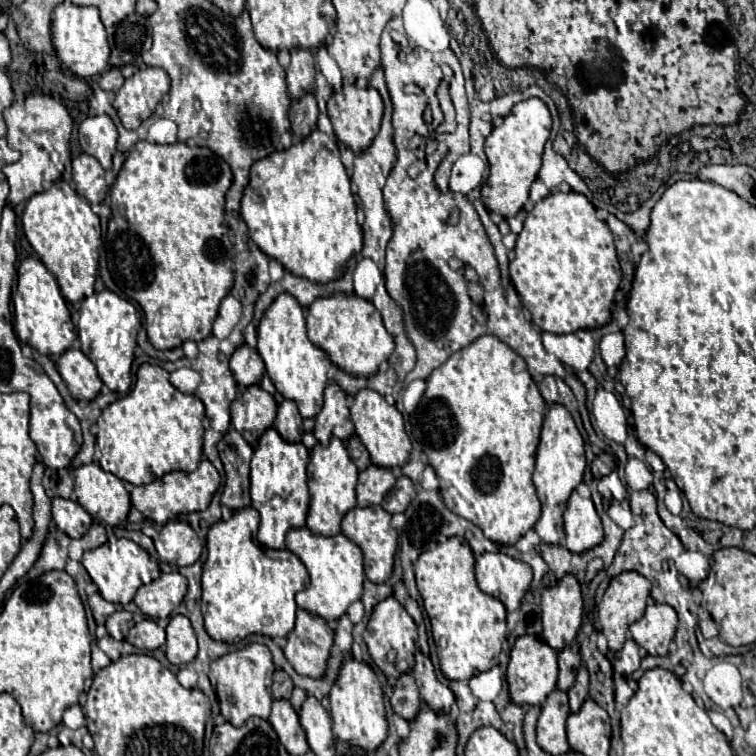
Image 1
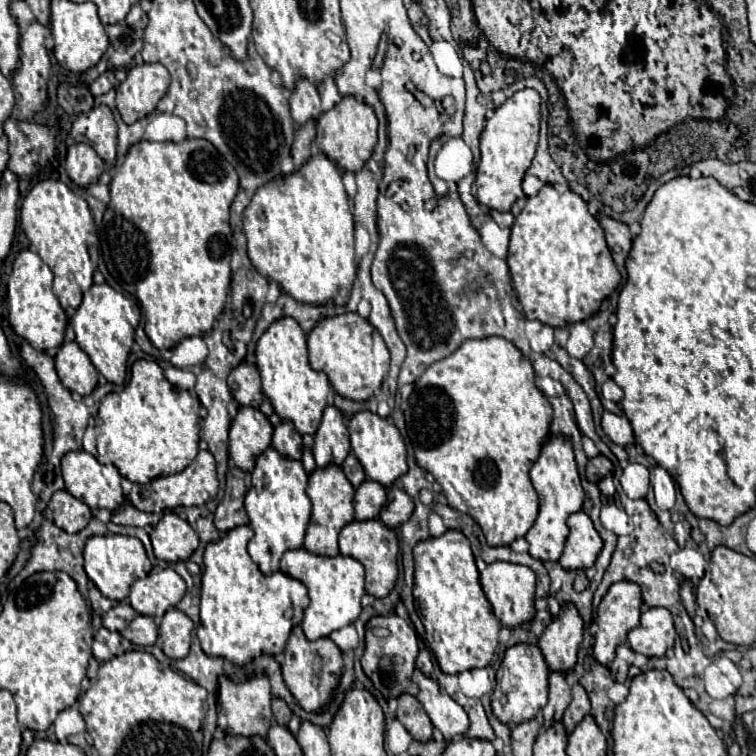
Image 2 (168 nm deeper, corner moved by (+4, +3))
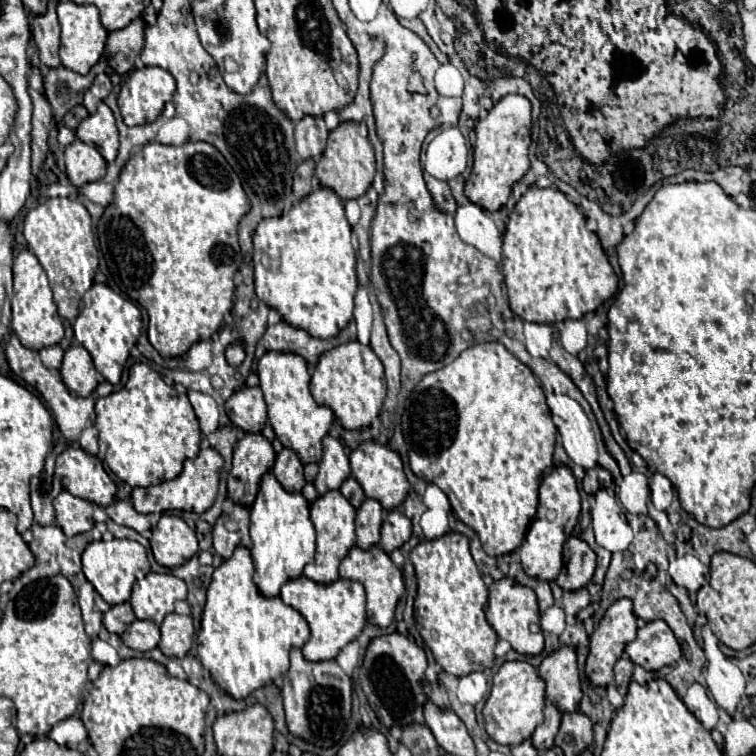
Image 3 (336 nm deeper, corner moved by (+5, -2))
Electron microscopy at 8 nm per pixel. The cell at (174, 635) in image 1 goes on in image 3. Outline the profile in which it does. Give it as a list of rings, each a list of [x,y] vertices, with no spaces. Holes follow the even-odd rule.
[[[170,613],[170,615],[166,615],[166,619],[160,625],[160,633],[162,633],[162,639],[158,643],[158,649],[166,657],[182,659],[182,657],[186,657],[188,649],[192,647],[192,639],[194,639],[192,617]]]

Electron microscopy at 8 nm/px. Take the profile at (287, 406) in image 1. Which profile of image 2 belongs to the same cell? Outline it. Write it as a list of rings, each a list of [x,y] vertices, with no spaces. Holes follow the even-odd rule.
[[[281,422],[273,430],[273,448],[289,460],[301,460],[301,434],[291,422]]]

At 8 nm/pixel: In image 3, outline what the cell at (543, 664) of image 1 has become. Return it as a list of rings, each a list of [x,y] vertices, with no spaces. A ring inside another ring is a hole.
[[[506,661],[494,675],[492,683],[494,683],[492,693],[482,709],[484,727],[494,741],[502,745],[518,745],[524,739],[532,737],[534,729],[544,719],[544,705],[546,705],[544,679],[528,661]]]

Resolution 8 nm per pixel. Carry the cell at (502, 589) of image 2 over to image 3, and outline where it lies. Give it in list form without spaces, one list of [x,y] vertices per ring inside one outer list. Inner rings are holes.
[[[502,577],[494,581],[490,587],[490,601],[488,601],[488,611],[486,619],[488,623],[496,629],[500,639],[506,639],[518,653],[522,655],[536,655],[544,649],[544,637],[540,629],[540,611],[538,611],[538,601],[536,593],[526,587],[516,583],[516,579]]]

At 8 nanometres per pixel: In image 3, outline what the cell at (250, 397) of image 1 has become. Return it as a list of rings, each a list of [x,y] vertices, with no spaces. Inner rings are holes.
[[[244,433],[242,439],[238,439],[234,447],[234,457],[232,457],[232,471],[228,477],[228,493],[234,499],[234,503],[242,505],[252,505],[258,493],[258,483],[266,471],[272,469],[274,465],[274,449],[272,443],[262,435],[262,433]]]

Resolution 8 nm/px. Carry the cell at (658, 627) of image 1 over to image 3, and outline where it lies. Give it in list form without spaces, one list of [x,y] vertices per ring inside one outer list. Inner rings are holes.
[[[656,619],[638,629],[638,637],[626,645],[626,655],[636,665],[658,671],[664,665],[676,663],[682,651],[672,629],[662,619]]]

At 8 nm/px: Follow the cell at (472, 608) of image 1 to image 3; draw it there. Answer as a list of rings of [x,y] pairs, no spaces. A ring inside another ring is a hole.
[[[448,531],[444,537],[420,541],[412,549],[410,561],[418,579],[418,595],[414,599],[416,623],[420,625],[420,635],[430,647],[436,663],[446,673],[458,677],[492,667],[498,635],[486,621],[488,589],[470,555],[468,537]]]

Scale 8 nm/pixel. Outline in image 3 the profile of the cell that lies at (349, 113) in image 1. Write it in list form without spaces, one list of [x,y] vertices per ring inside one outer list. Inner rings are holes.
[[[342,121],[334,131],[330,131],[326,149],[316,159],[316,177],[322,185],[336,191],[340,199],[356,199],[362,195],[362,191],[366,191],[370,179],[374,177],[374,157],[372,143],[368,137],[360,135],[358,123]]]

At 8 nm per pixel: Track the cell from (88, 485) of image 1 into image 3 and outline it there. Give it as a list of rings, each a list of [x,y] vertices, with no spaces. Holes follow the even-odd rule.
[[[68,447],[56,459],[56,475],[64,489],[74,497],[108,507],[114,503],[116,485],[108,477],[98,457],[88,455],[80,447]]]

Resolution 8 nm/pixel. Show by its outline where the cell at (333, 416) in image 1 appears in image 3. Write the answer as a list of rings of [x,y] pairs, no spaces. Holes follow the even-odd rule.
[[[326,435],[322,439],[322,459],[318,463],[320,471],[314,481],[316,491],[330,491],[338,489],[346,477],[350,477],[350,463],[346,449],[340,439],[334,439],[332,435]]]

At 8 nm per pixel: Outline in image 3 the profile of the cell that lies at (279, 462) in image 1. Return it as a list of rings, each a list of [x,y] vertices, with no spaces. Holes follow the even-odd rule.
[[[264,473],[260,481],[260,491],[250,509],[250,539],[252,539],[252,559],[256,565],[254,583],[266,597],[280,593],[280,587],[290,575],[300,575],[304,565],[314,559],[314,525],[310,521],[308,501],[300,491],[288,491],[272,475]]]

